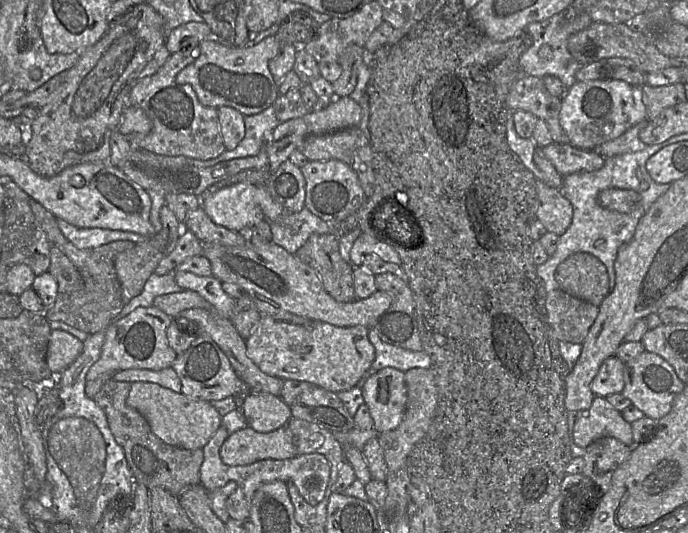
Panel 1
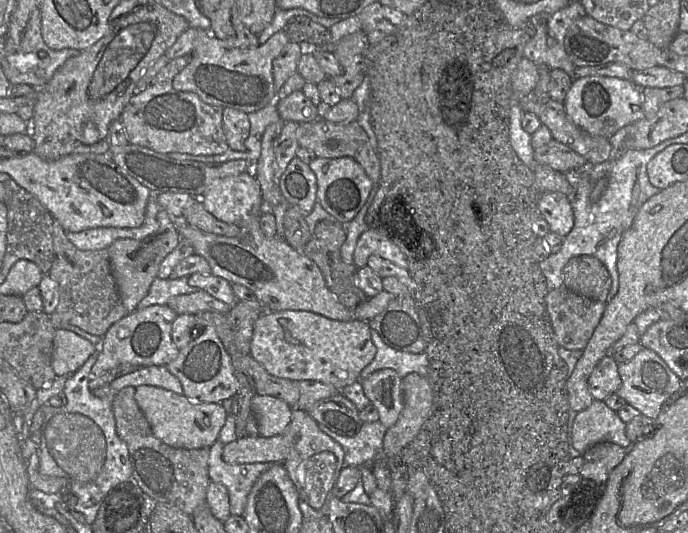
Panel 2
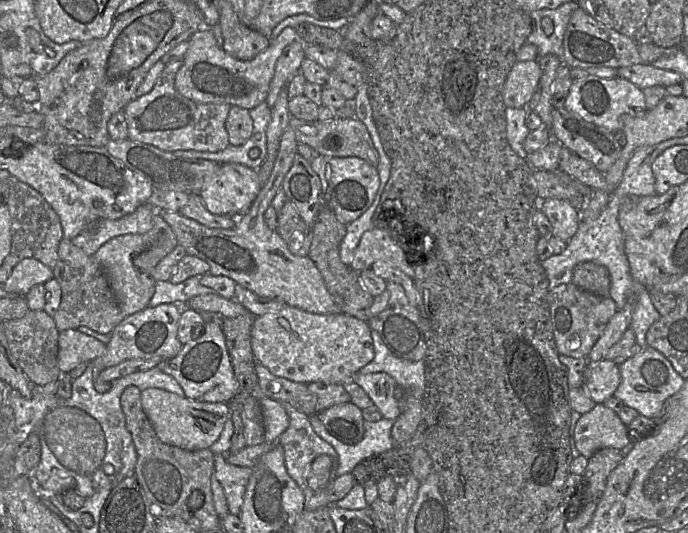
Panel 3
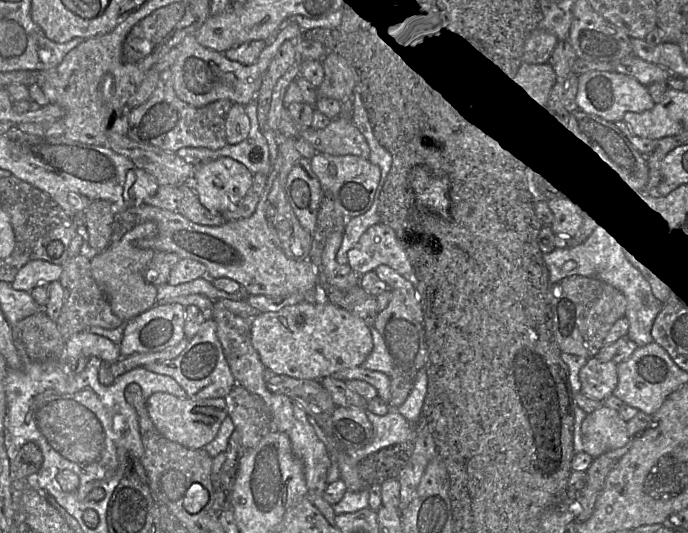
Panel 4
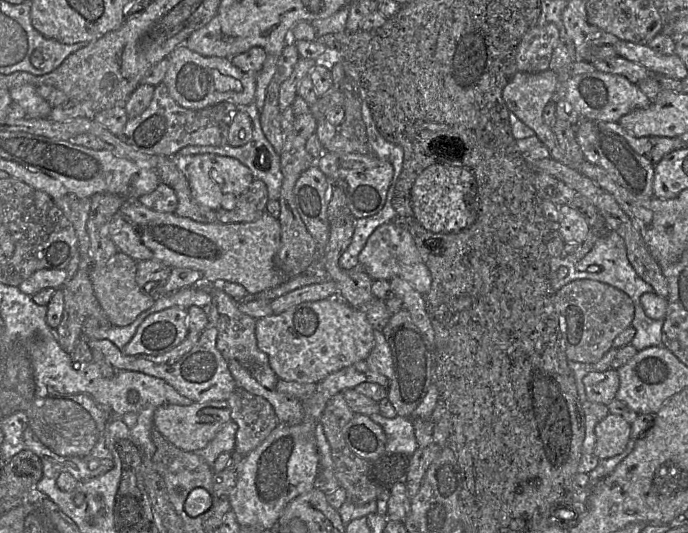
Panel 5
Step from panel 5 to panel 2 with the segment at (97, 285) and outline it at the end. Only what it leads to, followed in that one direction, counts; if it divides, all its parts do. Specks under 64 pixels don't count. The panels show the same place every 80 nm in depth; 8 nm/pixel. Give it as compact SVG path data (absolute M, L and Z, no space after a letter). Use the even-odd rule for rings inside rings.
M160 209L157 221L158 229L144 239L117 239L107 248L112 274L127 313L138 309L139 302L148 294L152 282L158 277L162 261L179 244L181 238L176 221L167 211Z

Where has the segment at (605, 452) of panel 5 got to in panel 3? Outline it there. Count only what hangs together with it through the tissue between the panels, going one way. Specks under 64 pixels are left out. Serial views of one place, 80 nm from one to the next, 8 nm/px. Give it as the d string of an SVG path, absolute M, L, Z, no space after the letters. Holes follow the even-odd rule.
M603 403L581 414L574 429L574 441L580 455L587 459L602 448L622 449L630 443L627 426Z

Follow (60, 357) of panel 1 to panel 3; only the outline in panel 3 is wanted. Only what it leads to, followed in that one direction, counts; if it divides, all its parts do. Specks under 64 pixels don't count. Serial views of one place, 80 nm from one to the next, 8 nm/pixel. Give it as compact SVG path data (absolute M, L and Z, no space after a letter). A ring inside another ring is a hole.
M77 329L59 333L58 367L62 373L69 372L83 362L92 362L106 351L106 344Z

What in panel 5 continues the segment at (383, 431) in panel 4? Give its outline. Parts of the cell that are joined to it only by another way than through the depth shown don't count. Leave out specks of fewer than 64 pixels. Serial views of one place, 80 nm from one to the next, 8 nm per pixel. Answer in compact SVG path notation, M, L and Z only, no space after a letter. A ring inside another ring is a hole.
M380 413L370 415L370 418L379 424L386 436L386 453L402 453L412 456L418 447L414 432L413 419L397 415L386 418Z

